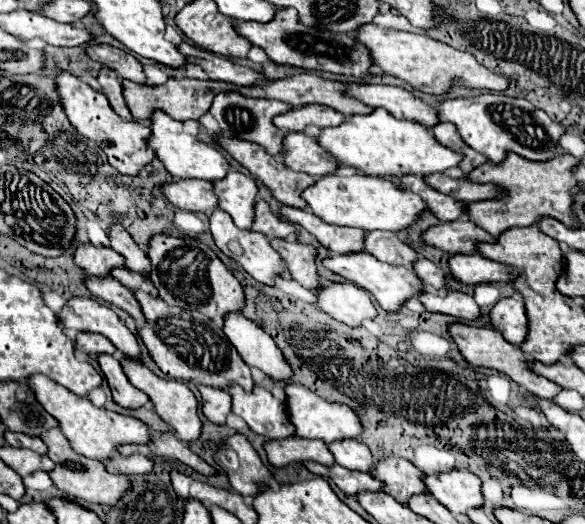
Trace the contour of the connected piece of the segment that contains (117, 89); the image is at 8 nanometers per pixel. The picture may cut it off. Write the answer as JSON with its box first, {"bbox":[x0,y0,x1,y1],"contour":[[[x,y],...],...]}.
{"bbox":[98,67,132,121],"contour":[[[102,67],[100,73],[98,73],[98,83],[102,85],[102,91],[108,95],[108,101],[110,101],[110,107],[114,107],[114,111],[130,121],[132,115],[130,115],[130,109],[126,107],[126,101],[122,97],[122,79],[116,75],[116,71],[108,69],[108,67]]]}

